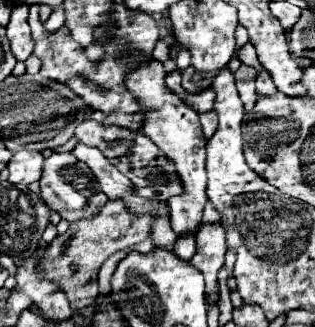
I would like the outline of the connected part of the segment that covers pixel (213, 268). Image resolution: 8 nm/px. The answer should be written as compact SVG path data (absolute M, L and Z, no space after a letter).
M202 223L196 233L196 255L190 263L204 273L208 303L218 301L218 281L216 275L224 265L226 241L220 223Z

